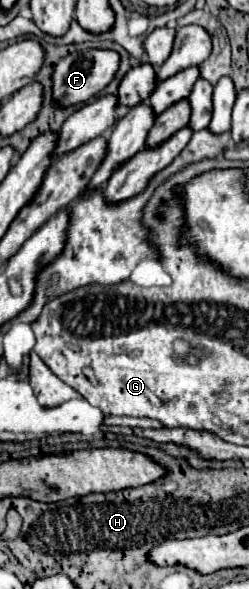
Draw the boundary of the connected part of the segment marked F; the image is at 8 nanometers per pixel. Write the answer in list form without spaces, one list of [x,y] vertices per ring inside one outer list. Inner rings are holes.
[[[80,50],[64,56],[52,72],[52,100],[62,108],[88,102],[104,86],[112,82],[118,70],[118,62],[120,62],[120,56],[110,50]]]

